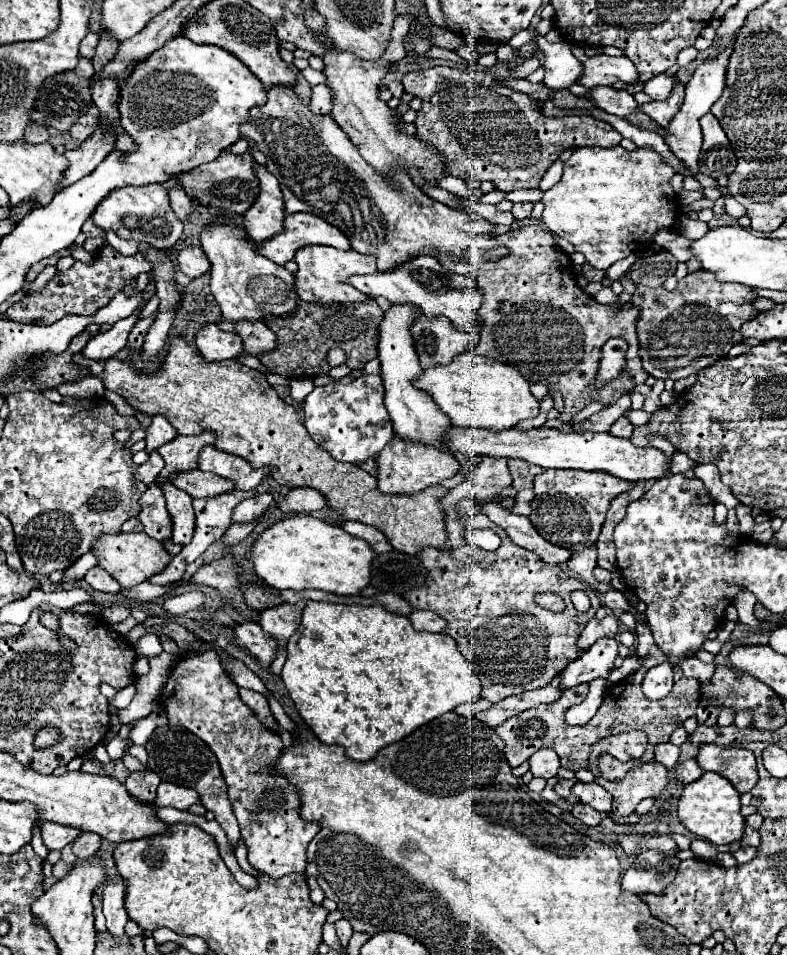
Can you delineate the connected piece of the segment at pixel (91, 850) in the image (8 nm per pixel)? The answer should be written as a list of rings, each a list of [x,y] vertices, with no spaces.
[[[80,832],[78,838],[72,842],[72,852],[76,854],[76,858],[90,858],[92,854],[96,854],[100,844],[102,844],[102,840],[98,834]]]

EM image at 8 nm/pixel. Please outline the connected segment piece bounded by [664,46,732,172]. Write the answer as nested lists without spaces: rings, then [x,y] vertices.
[[[724,46],[724,50],[720,50],[720,54],[716,54],[716,58],[710,56],[710,58],[704,58],[698,64],[690,82],[686,84],[686,98],[684,98],[684,104],[682,104],[680,112],[670,122],[670,126],[666,128],[668,134],[670,134],[670,136],[664,136],[666,144],[692,172],[698,172],[698,154],[700,154],[700,146],[702,146],[702,132],[700,132],[700,122],[698,120],[706,112],[710,112],[710,106],[720,98],[720,94],[726,88],[726,70],[728,70],[730,54],[732,54],[732,46]]]

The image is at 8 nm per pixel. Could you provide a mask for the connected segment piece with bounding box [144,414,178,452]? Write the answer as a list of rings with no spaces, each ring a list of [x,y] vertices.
[[[156,414],[152,416],[152,422],[146,430],[146,450],[148,452],[154,452],[158,450],[162,444],[170,442],[172,438],[176,438],[176,428],[168,422],[168,418],[162,418],[162,414]]]

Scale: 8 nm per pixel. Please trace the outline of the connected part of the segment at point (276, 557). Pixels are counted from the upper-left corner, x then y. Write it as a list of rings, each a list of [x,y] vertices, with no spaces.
[[[290,516],[274,522],[258,534],[246,554],[248,566],[258,578],[276,590],[326,590],[334,594],[358,594],[370,582],[370,564],[374,560],[370,546],[314,516]]]

